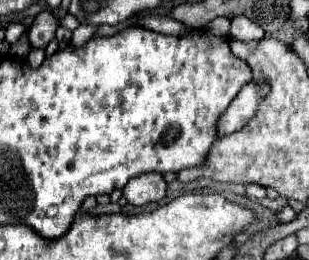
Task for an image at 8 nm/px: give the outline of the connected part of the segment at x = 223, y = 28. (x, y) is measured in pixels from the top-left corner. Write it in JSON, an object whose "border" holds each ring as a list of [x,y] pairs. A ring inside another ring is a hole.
{"border":[[[216,18],[212,20],[206,30],[210,34],[218,34],[218,36],[228,36],[230,34],[230,18]]]}

